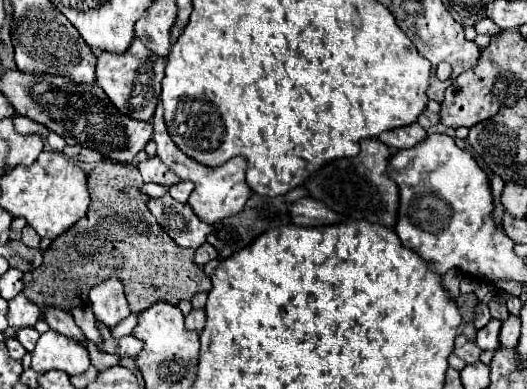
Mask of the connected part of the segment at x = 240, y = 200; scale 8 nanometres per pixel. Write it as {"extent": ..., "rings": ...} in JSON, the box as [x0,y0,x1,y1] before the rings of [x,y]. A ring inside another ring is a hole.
{"extent":[151,104,251,224],"rings":[[[157,104],[157,110],[151,118],[153,122],[153,140],[157,142],[157,156],[163,160],[163,164],[167,168],[171,168],[179,178],[183,180],[191,180],[195,184],[195,190],[191,192],[187,204],[193,208],[195,216],[201,220],[201,222],[207,222],[207,224],[215,224],[219,222],[221,218],[229,218],[237,212],[243,210],[247,198],[251,196],[251,190],[245,182],[245,168],[247,168],[247,162],[245,158],[233,158],[229,162],[225,162],[223,166],[217,166],[215,170],[213,168],[207,168],[195,160],[191,160],[189,156],[185,156],[171,140],[171,136],[167,134],[167,126],[163,122],[163,106]]]}

